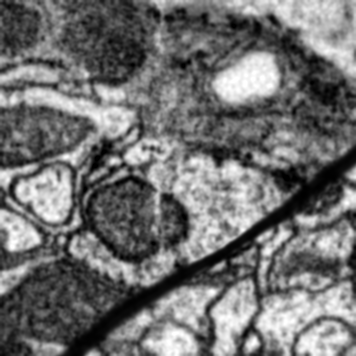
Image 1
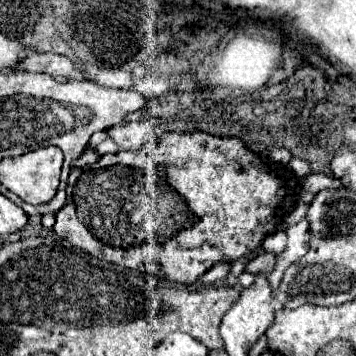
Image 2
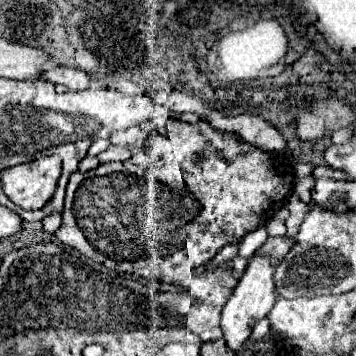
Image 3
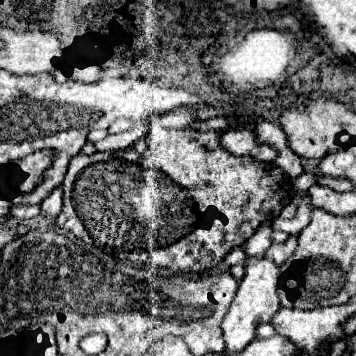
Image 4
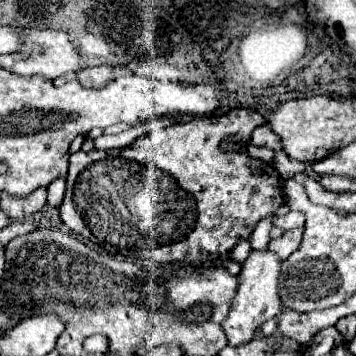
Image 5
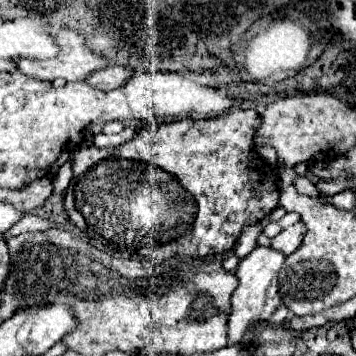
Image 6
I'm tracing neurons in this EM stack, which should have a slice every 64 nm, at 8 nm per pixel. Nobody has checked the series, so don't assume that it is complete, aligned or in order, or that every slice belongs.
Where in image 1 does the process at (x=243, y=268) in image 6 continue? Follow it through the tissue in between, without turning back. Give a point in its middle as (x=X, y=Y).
(x=231, y=314)

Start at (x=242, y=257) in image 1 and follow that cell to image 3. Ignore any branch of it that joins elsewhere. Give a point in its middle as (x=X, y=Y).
(x=277, y=246)

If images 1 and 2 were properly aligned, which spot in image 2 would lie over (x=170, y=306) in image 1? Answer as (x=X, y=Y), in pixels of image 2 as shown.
(x=185, y=323)

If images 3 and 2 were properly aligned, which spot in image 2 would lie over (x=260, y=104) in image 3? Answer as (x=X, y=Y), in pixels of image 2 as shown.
(x=261, y=114)

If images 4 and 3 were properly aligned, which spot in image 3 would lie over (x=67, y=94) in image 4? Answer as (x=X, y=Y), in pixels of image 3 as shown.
(x=68, y=104)

